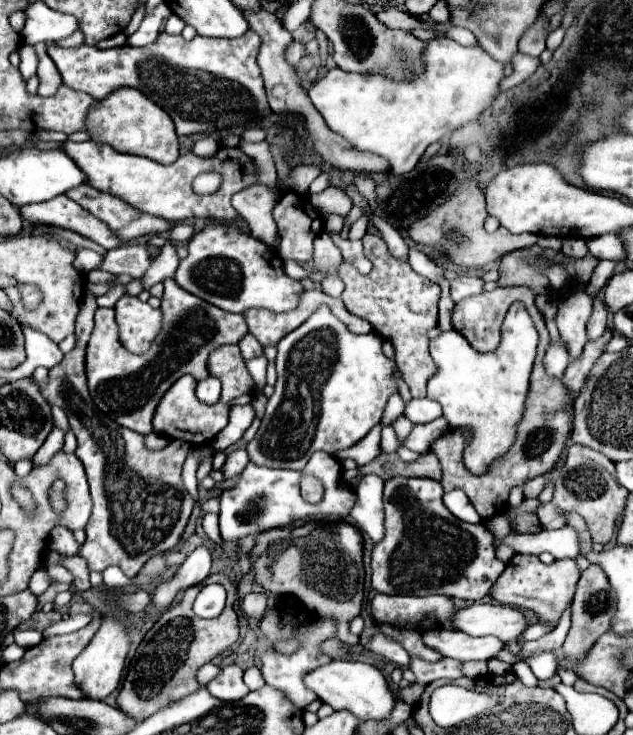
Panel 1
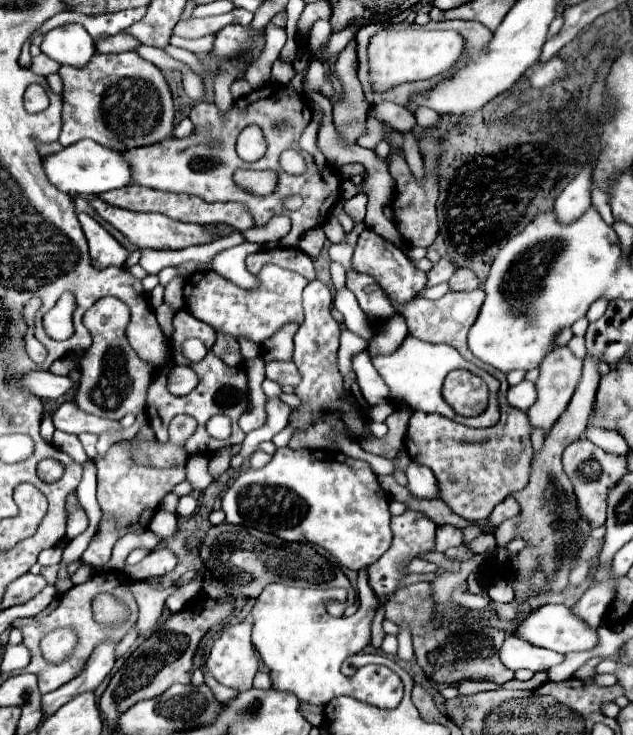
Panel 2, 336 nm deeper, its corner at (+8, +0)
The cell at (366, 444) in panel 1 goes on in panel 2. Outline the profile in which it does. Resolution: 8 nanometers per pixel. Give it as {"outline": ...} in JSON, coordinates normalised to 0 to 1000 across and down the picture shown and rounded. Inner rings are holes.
{"outline":[[[641,693],[635,701],[619,703],[619,725],[622,725],[622,736],[616,741],[616,747],[594,763],[588,766],[588,771],[581,771],[581,788],[588,801],[594,804],[597,812],[616,810],[619,804],[629,801],[632,790],[641,782],[641,771],[654,758],[664,758],[667,752],[682,752],[686,750],[686,733],[689,733],[689,714],[664,695],[648,695]]]}

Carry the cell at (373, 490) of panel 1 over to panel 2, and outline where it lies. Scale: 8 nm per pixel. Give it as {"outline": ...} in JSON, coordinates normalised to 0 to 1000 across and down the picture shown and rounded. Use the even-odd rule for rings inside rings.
{"outline":[[[578,774],[566,777],[564,810],[566,830],[562,834],[556,839],[531,842],[531,839],[518,837],[515,820],[521,815],[545,819],[548,805],[540,800],[521,800],[515,805],[509,801],[471,801],[471,799],[455,799],[455,796],[442,796],[442,793],[430,793],[430,796],[417,799],[417,804],[411,807],[411,812],[404,815],[404,820],[398,826],[398,839],[401,839],[398,875],[401,875],[404,886],[411,888],[417,905],[427,910],[427,924],[430,924],[433,937],[464,943],[474,954],[483,954],[493,959],[515,959],[521,951],[537,948],[537,946],[569,948],[572,954],[585,954],[588,959],[607,962],[607,965],[619,965],[632,956],[635,927],[613,907],[578,905],[569,913],[562,913],[562,918],[556,918],[556,921],[543,921],[537,916],[537,905],[543,902],[543,897],[569,888],[569,883],[575,883],[585,875],[585,853],[588,853],[588,842],[591,842],[591,834],[594,834],[600,818],[581,796]]]}

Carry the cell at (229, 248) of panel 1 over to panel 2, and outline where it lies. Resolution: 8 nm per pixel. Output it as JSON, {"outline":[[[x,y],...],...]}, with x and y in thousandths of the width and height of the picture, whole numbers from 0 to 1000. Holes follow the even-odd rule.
{"outline":[[[420,361],[406,378],[411,388],[404,393],[382,393],[338,369],[306,371],[291,388],[294,418],[310,434],[329,439],[341,450],[363,453],[370,459],[389,459],[401,467],[414,467],[417,461],[430,459],[430,453],[455,437],[477,439],[477,397],[487,388],[487,380],[436,361]]]}

